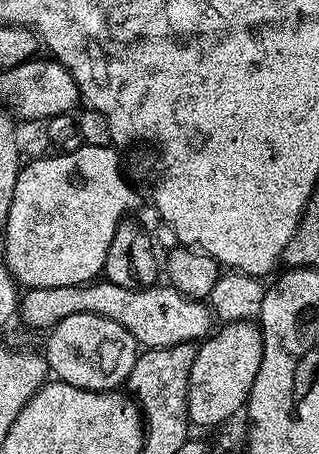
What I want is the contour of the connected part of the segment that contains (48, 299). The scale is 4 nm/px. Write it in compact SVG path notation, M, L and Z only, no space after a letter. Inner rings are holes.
M100 279L83 285L28 289L19 302L18 317L36 329L48 331L75 313L97 313L99 317L108 317L114 323L126 327L126 331L130 331L130 335L134 335L134 339L145 350L204 341L214 329L214 317L209 306L203 300L184 296L176 288L160 288L127 289Z

